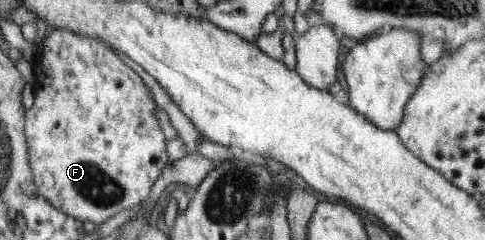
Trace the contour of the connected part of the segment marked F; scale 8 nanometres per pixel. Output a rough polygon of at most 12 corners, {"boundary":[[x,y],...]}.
{"boundary":[[53,30],[26,111],[39,193],[101,224],[167,139],[143,79]]}

